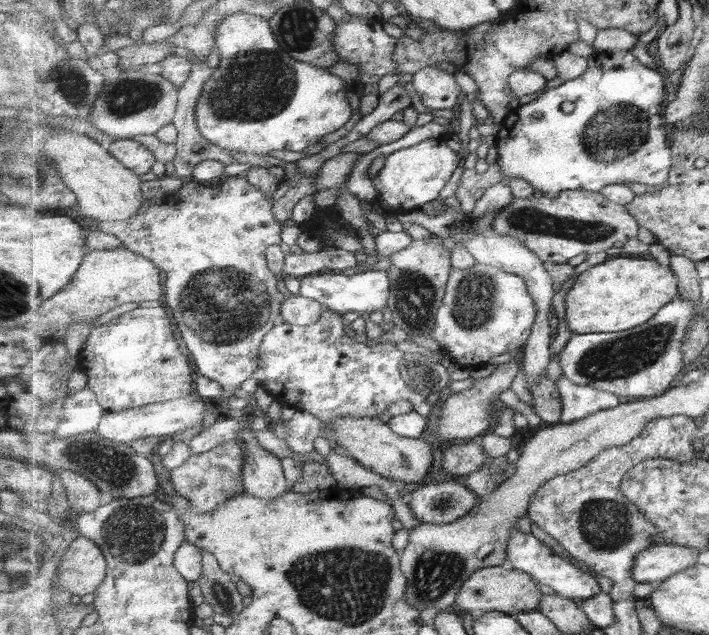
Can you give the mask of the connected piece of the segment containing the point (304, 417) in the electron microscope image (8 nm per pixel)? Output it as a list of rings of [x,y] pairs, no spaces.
[[[297,410],[288,422],[290,438],[287,444],[289,449],[304,457],[311,454],[315,451],[315,440],[323,435],[323,424],[325,423],[313,414]]]

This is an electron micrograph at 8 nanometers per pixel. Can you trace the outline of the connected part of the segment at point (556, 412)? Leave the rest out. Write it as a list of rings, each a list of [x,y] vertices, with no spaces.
[[[540,376],[540,380],[530,388],[532,406],[542,423],[556,425],[562,423],[562,401],[556,388],[556,382],[547,376]]]

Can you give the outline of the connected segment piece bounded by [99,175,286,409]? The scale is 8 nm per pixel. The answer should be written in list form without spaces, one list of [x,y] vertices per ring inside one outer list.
[[[245,175],[225,177],[221,181],[221,185],[216,189],[209,188],[207,184],[203,184],[202,182],[191,180],[190,182],[184,182],[181,188],[174,194],[159,194],[155,199],[155,201],[150,199],[146,200],[143,207],[141,207],[141,211],[129,220],[99,222],[99,230],[117,236],[129,250],[143,255],[145,258],[152,259],[157,267],[163,269],[164,276],[166,277],[166,292],[163,304],[173,313],[173,318],[177,318],[178,330],[181,333],[182,341],[189,347],[191,358],[193,358],[193,362],[195,362],[195,366],[197,366],[198,373],[222,385],[224,394],[218,403],[223,409],[230,408],[229,403],[237,398],[235,390],[237,390],[237,388],[241,389],[241,384],[249,381],[254,376],[255,372],[257,372],[257,369],[259,369],[261,343],[263,343],[265,335],[269,333],[277,323],[285,322],[283,316],[281,316],[281,303],[283,303],[286,298],[277,290],[277,284],[279,284],[279,279],[282,276],[276,275],[275,272],[271,270],[269,260],[266,256],[269,246],[281,244],[281,232],[283,232],[284,225],[277,219],[276,214],[273,213],[274,200],[271,196],[262,192],[260,188],[253,186],[253,183],[250,183]]]

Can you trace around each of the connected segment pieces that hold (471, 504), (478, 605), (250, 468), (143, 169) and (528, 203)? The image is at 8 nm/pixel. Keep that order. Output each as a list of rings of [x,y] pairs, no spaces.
[[[451,478],[450,481],[417,485],[406,499],[421,523],[445,525],[468,516],[479,504],[480,497],[465,483]]]
[[[503,566],[487,567],[473,573],[460,588],[460,592],[456,596],[456,605],[465,613],[475,614],[474,618],[479,618],[485,613],[493,612],[493,610],[515,617],[516,614],[523,611],[540,610],[541,599],[543,599],[544,594],[539,590],[539,586],[540,583],[523,570],[507,570]]]
[[[245,428],[236,439],[244,451],[245,493],[257,495],[257,498],[263,499],[281,497],[290,490],[281,458],[265,450],[255,435],[251,432],[251,428]]]
[[[116,139],[108,143],[107,149],[115,158],[120,159],[125,166],[131,168],[139,176],[151,172],[155,162],[158,161],[152,150],[133,139]]]
[[[565,190],[556,198],[549,196],[531,196],[530,198],[514,198],[507,207],[503,207],[492,223],[492,233],[501,236],[519,238],[527,248],[533,250],[544,262],[565,264],[571,258],[586,252],[597,254],[613,248],[617,242],[627,242],[639,236],[639,222],[629,212],[629,208],[607,199],[602,192],[588,192],[587,190]]]

